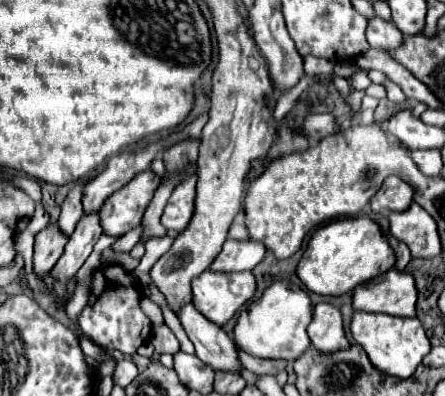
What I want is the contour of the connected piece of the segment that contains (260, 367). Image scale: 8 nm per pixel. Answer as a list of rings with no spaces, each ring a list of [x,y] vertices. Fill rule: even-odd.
[[[237,348],[237,354],[241,354],[241,366],[247,368],[249,372],[255,372],[255,374],[273,374],[275,376],[279,370],[285,368],[283,360],[269,360],[269,358],[249,356],[241,348]]]

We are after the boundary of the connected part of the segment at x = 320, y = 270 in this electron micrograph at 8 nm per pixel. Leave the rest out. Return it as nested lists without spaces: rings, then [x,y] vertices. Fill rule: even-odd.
[[[357,216],[341,218],[315,230],[297,266],[297,276],[315,294],[341,296],[355,290],[361,282],[367,282],[369,278],[391,270],[393,266],[395,254],[379,224],[373,222],[369,216]]]

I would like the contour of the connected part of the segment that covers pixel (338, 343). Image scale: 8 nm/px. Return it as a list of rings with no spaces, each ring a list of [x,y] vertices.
[[[321,302],[315,306],[313,322],[309,324],[307,332],[309,332],[311,344],[321,352],[337,352],[349,346],[349,340],[343,330],[341,312],[327,302]]]

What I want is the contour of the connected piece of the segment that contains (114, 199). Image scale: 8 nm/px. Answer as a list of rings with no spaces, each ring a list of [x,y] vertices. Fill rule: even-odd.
[[[145,170],[137,174],[129,186],[109,196],[99,210],[103,232],[109,236],[123,236],[127,230],[139,226],[159,184],[161,178],[153,170]]]

